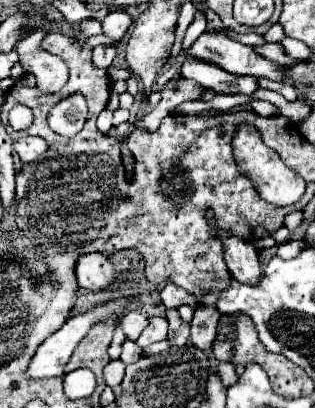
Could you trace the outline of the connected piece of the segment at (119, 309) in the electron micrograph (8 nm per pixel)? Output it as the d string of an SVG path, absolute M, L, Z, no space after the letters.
M121 295L121 297L117 297L117 299L113 299L113 301L107 301L107 303L101 303L101 305L95 305L93 309L89 309L89 311L85 311L85 313L81 313L81 315L75 315L75 317L71 317L69 321L65 321L65 325L61 327L61 329L57 329L53 335L49 335L41 345L39 345L39 349L37 349L37 353L33 355L33 359L31 359L31 363L29 363L29 367L27 367L27 377L29 379L51 379L51 377L61 377L63 375L63 369L65 369L65 365L67 365L67 361L69 361L69 357L73 355L73 351L75 351L75 347L81 343L81 339L87 335L87 331L93 327L93 325L97 325L97 323L105 323L107 319L113 319L115 321L115 339L113 339L113 345L111 345L111 359L117 359L119 357L119 345L121 345L121 341L125 339L123 337L123 331L121 331L121 317L129 311L129 307L131 307L131 303L133 303L133 299L139 299L141 295Z

